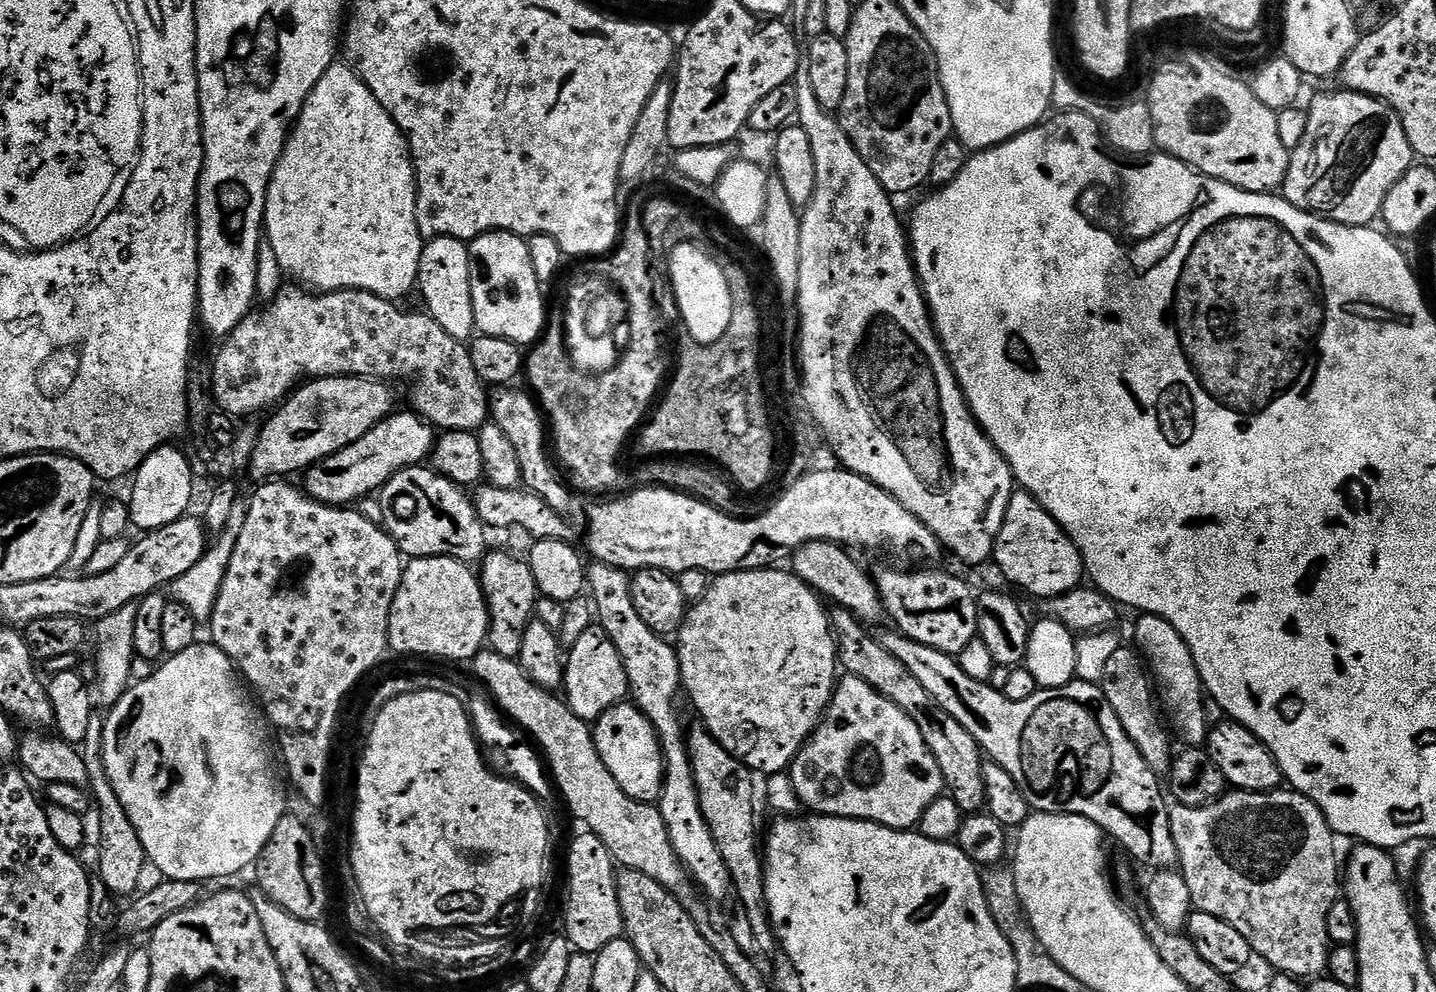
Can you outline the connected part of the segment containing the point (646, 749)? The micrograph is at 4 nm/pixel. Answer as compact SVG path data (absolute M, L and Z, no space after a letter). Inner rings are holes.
M635 703L616 704L606 710L602 718L594 721L592 737L606 770L614 774L614 782L618 782L630 798L659 801L660 791L664 789L664 752L654 726L640 713Z

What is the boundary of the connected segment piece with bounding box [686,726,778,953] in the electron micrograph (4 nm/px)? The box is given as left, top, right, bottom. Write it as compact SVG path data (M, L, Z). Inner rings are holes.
M695 727L687 729L686 739L702 814L706 818L706 824L710 826L710 832L714 834L718 852L722 854L722 860L726 862L726 870L732 879L734 896L740 899L739 907L750 918L757 949L761 953L777 951L776 931L772 925L766 902L764 857L758 844L756 848L758 784L752 781L754 773L741 760L734 758L734 754L727 752L708 733L707 728Z

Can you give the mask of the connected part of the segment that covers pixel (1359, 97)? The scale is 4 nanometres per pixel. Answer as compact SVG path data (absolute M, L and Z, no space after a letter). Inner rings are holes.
M1339 91L1322 93L1307 109L1306 138L1291 149L1282 195L1303 212L1363 228L1380 216L1388 191L1413 168L1414 153L1400 115L1389 104L1361 92Z

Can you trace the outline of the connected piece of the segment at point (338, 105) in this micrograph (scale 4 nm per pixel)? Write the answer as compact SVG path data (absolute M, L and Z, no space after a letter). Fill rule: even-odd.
M333 62L318 78L314 90L306 98L306 102L300 111L300 117L296 119L288 134L288 140L284 144L282 154L274 166L274 174L270 178L268 197L266 198L266 210L264 211L264 232L270 240L284 274L293 276L293 281L299 282L309 290L321 292L345 292L353 288L359 292L369 292L380 296L384 300L399 301L399 296L404 296L408 291L417 287L418 266L422 258L422 250L426 243L418 230L418 218L416 217L416 171L412 165L412 152L408 149L408 139L404 131L397 126L394 118L386 114L386 110L374 98L374 94L360 80L360 75L348 67L344 62Z

